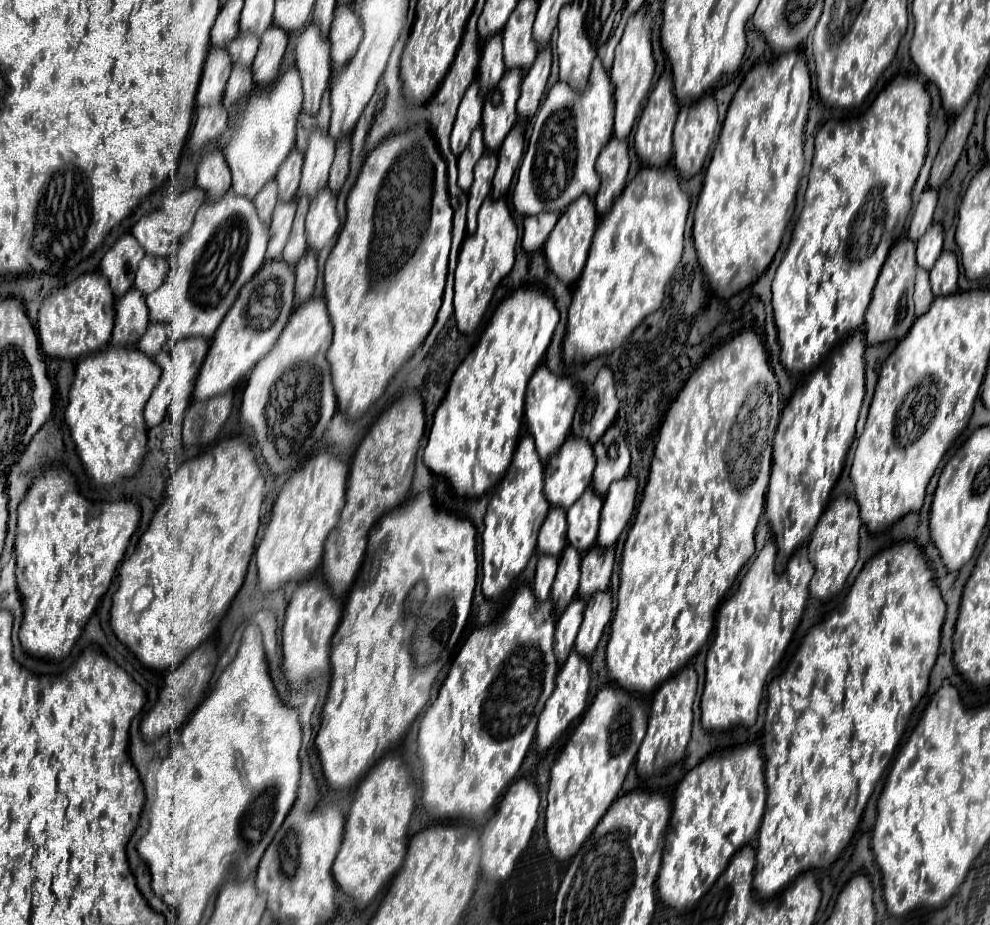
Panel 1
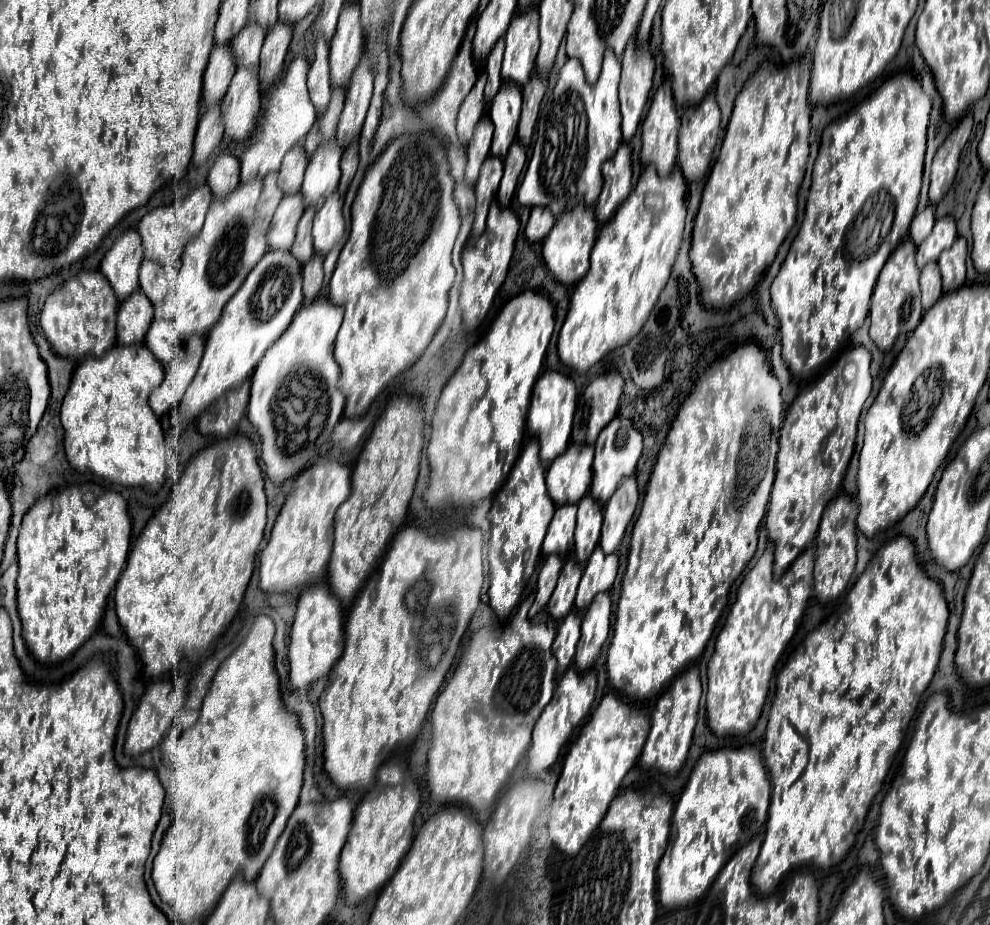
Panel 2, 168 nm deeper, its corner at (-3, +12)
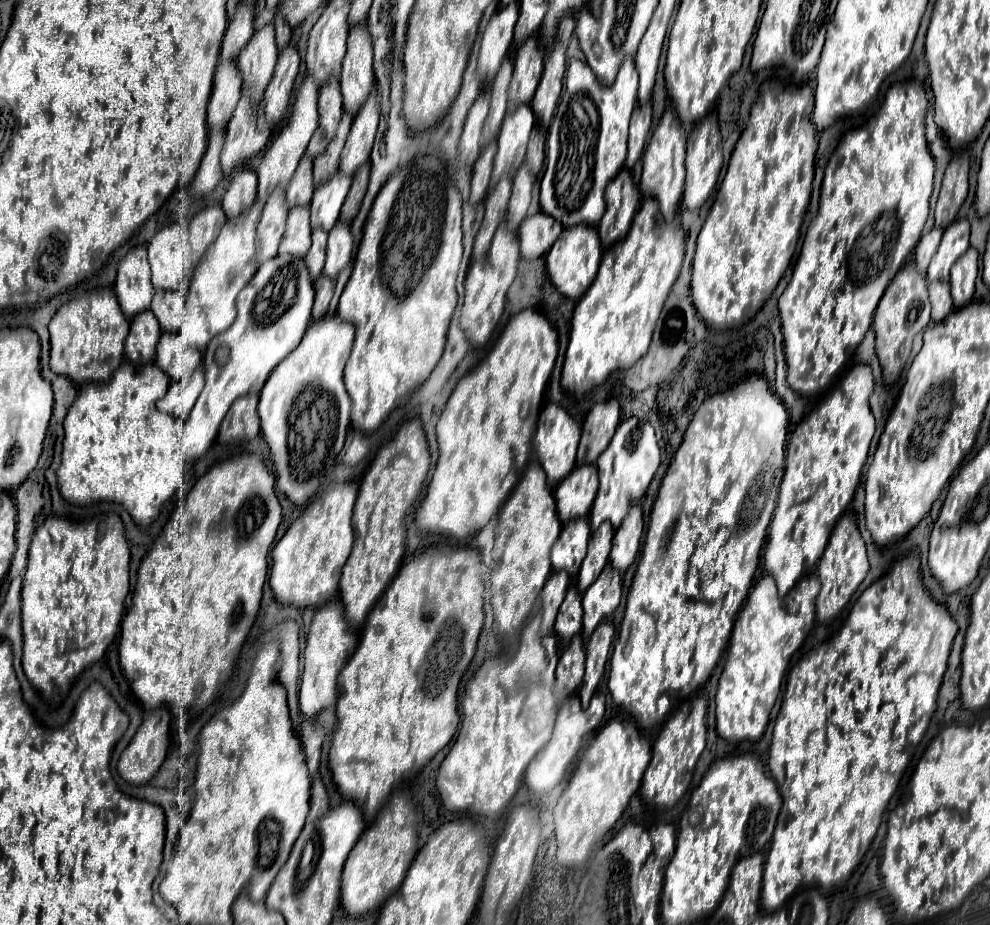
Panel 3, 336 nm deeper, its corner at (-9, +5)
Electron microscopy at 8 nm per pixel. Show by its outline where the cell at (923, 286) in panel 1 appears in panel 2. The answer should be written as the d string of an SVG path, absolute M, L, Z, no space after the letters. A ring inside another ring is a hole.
M929 263L921 269L921 305L923 305L923 311L927 311L943 293L941 289L941 273L939 273L939 267L937 263Z

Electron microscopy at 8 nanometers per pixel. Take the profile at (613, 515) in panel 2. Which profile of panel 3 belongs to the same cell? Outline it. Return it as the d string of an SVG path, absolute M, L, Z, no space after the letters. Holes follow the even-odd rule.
M633 506L623 524L615 532L613 548L609 555L611 566L621 574L635 562L643 536L643 512L641 506Z

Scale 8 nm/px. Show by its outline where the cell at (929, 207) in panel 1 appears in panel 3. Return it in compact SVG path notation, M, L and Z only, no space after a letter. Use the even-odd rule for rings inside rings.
M933 228L931 232L921 236L921 240L919 240L919 244L917 244L915 252L913 252L915 268L917 268L919 274L923 274L923 276L927 274L927 264L931 262L931 256L937 252L941 236L943 236L943 230L939 230L939 228Z

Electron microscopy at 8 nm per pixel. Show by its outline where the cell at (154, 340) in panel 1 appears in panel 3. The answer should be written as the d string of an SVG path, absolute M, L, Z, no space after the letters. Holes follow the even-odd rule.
M163 334L157 344L155 364L167 372L171 382L179 382L189 370L193 372L201 364L201 352L191 346L183 346L177 334Z

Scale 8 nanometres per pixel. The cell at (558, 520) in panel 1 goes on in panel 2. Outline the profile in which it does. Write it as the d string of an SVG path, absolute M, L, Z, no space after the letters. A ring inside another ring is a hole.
M559 505L555 509L553 521L549 523L549 529L547 529L547 535L543 541L545 555L557 553L557 555L561 555L561 559L567 559L567 555L571 555L575 513L577 513L577 505Z

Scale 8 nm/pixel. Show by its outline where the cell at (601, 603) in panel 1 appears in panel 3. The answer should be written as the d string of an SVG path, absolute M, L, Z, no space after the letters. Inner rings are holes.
M605 620L599 624L599 628L595 628L595 632L591 634L591 638L585 646L587 648L587 670L585 670L583 684L579 688L579 698L581 698L583 708L589 706L589 700L593 698L593 694L599 686L599 680L605 674L611 640L613 640L613 626Z

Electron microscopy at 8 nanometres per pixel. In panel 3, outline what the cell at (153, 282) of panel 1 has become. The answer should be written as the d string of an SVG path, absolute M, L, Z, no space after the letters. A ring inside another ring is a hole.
M155 290L151 310L155 312L155 316L161 322L161 328L165 332L179 332L179 328L183 328L185 298L187 296L181 290L175 290L175 292Z

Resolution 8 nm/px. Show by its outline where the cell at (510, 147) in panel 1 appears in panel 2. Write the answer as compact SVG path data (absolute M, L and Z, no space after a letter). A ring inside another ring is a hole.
M513 141L503 163L505 163L505 169L503 169L503 179L501 179L501 185L497 191L497 199L503 207L507 207L513 197L513 191L517 187L523 165L525 165L525 147L521 145L521 141Z

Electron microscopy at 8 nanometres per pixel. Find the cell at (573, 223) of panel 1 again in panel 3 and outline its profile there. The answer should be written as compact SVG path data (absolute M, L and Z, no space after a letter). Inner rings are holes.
M585 224L567 228L563 232L563 236L553 244L553 248L547 254L547 274L549 274L551 282L555 284L555 288L563 296L567 296L571 300L579 300L597 276L601 254L603 254L603 248L601 248L599 234L595 228L585 226Z

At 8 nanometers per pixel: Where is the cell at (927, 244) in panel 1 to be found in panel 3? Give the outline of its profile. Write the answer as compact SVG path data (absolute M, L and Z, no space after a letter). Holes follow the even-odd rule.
M957 220L943 232L941 246L939 246L933 262L929 264L929 270L927 270L929 282L935 282L935 280L947 282L949 280L951 266L969 248L969 232L971 232L969 220Z

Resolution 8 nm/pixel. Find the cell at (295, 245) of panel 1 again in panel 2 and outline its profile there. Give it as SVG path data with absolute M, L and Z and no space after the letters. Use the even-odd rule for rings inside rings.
M307 207L301 221L299 221L299 225L297 225L297 237L295 237L295 243L291 247L293 257L297 257L297 261L301 261L301 263L307 263L309 257L315 253L313 251L313 239L311 239L313 215L315 215L315 209Z

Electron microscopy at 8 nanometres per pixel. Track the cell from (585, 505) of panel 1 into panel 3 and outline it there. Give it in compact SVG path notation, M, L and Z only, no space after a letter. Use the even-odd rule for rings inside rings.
M603 522L599 530L591 536L591 544L587 550L587 556L581 564L577 586L581 592L585 592L601 574L605 564L609 562L609 552L611 552L611 540L613 540L613 528L611 524Z

